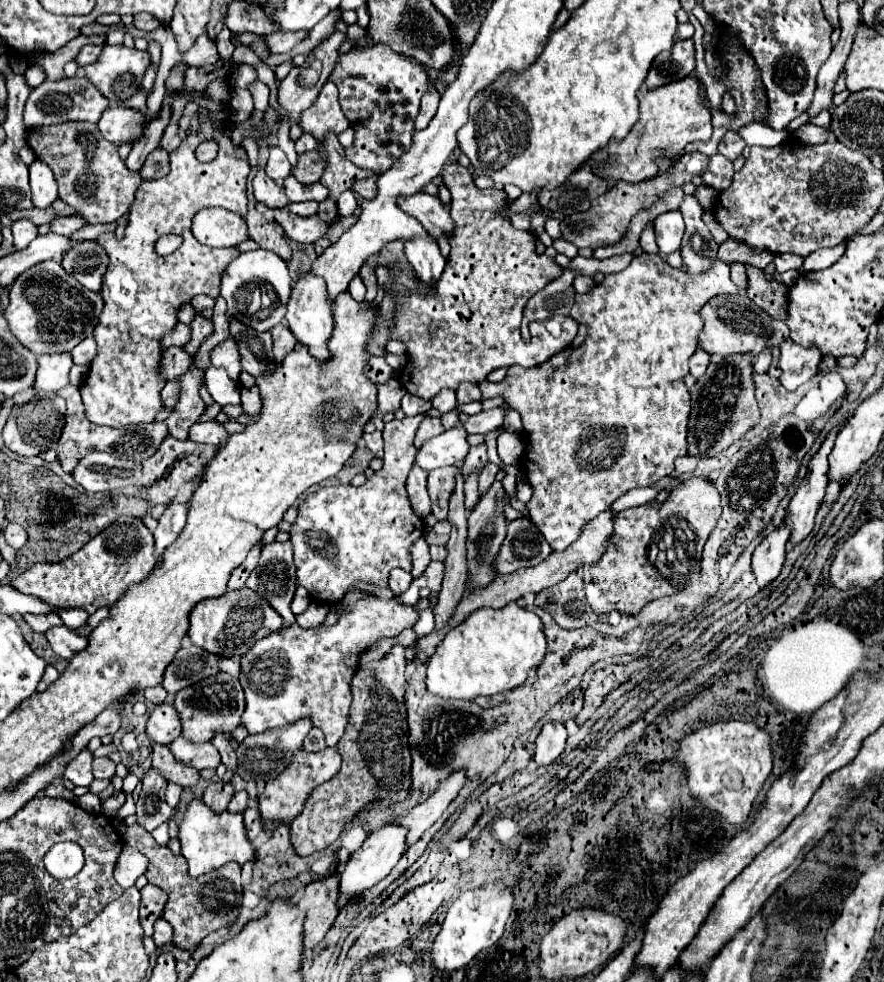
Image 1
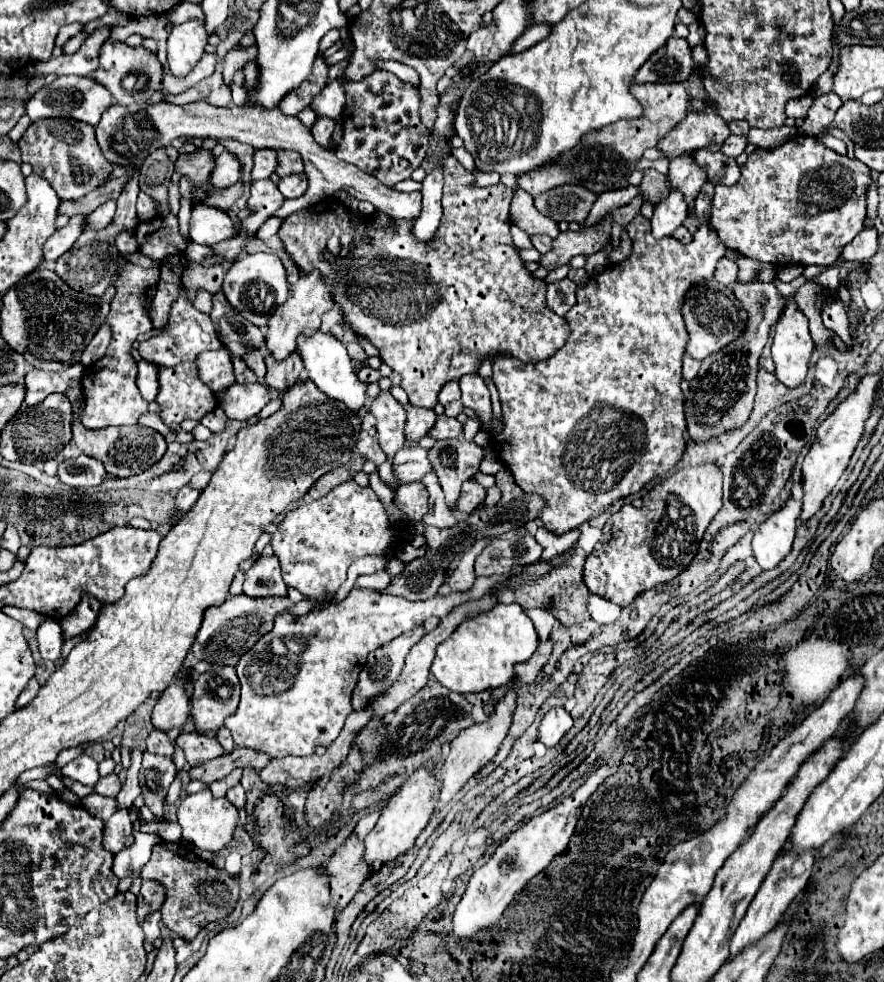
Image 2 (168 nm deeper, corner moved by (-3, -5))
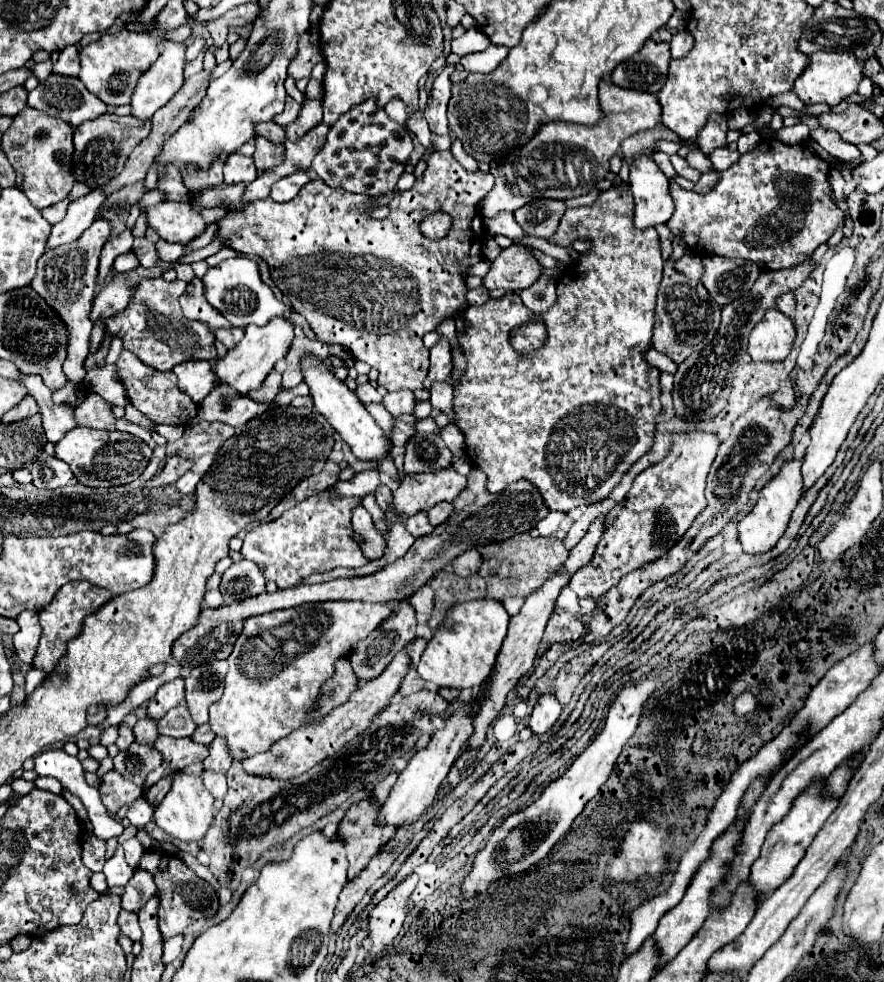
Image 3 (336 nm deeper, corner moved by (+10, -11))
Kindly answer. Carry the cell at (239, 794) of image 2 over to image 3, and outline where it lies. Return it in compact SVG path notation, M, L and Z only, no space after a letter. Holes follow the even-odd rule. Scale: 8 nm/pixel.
M201 772L201 780L205 784L205 788L219 800L225 798L227 794L227 780L223 774L217 774L217 772Z

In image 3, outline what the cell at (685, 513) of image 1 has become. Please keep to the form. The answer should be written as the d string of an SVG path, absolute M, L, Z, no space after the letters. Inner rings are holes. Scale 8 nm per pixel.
M693 430L683 434L671 434L671 450L669 454L651 468L643 470L631 490L627 492L625 504L615 506L609 512L609 524L605 526L605 536L597 546L593 560L573 574L569 588L579 598L599 598L607 592L625 572L633 572L647 560L657 560L657 556L665 554L691 526L695 516L707 506L703 496L705 480L709 468L715 460L715 452L719 448L719 438L713 432Z

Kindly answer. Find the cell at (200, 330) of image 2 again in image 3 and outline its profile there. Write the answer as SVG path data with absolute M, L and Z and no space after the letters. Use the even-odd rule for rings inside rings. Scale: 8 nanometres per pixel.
M145 278L135 286L135 294L123 312L109 316L107 332L123 340L123 348L133 352L143 364L155 370L173 370L187 360L215 360L215 334L205 322L187 320L179 306L179 296L185 292L183 280L165 282L163 278Z

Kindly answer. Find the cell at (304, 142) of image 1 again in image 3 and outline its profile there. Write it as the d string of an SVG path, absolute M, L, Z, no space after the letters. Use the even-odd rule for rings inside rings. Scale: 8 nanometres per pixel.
M287 76L287 78L286 78L285 89L289 96L291 96L301 106L303 105L303 102L305 102L305 96L297 88L296 81L290 76Z

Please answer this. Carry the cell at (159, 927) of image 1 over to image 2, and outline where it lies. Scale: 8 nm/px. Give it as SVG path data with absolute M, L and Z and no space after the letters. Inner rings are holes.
M160 912L150 914L150 916L144 920L142 928L144 928L144 934L146 934L146 940L148 940L148 942L158 940L158 938L160 938Z

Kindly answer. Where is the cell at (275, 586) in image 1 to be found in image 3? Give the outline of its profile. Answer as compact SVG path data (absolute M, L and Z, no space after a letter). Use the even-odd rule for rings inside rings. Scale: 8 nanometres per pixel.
M249 560L233 562L223 572L219 590L225 598L225 602L259 596L261 592L265 592L265 576L263 576L263 572L259 572L257 564L253 564Z

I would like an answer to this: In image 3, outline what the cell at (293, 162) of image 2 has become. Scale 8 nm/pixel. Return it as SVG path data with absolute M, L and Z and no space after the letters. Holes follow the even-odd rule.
M255 136L255 154L253 154L257 170L265 172L283 162L283 146L275 144L263 136Z

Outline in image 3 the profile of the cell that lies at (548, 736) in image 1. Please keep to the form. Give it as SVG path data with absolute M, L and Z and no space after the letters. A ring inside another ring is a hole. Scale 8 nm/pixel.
M547 692L547 694L539 696L539 700L531 712L531 718L529 718L529 728L533 730L533 734L545 734L555 724L559 714L561 714L561 704L559 704L557 696Z

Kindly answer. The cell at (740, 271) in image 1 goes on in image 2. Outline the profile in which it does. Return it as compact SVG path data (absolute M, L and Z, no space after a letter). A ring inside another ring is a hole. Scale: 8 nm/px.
M736 282L734 296L742 302L742 306L750 314L750 324L746 326L746 334L726 346L726 350L718 350L710 358L702 360L702 368L698 376L690 382L690 392L686 396L686 424L688 438L692 442L708 442L720 434L742 428L754 408L756 396L756 372L762 348L768 344L770 328L778 320L780 310L784 308L786 298L778 294L774 284L762 282Z

